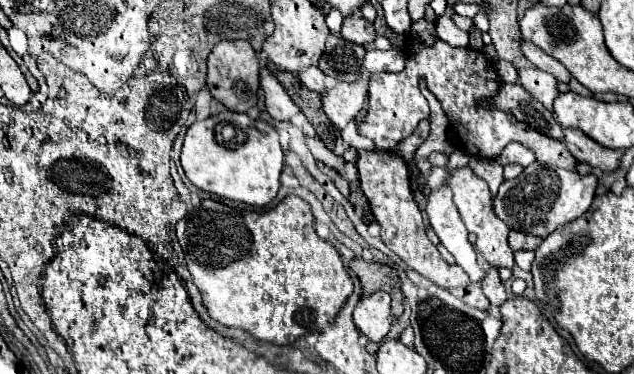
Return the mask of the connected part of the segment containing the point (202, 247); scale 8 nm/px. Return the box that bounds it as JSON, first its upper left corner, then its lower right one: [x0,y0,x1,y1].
[177,195,353,345]

